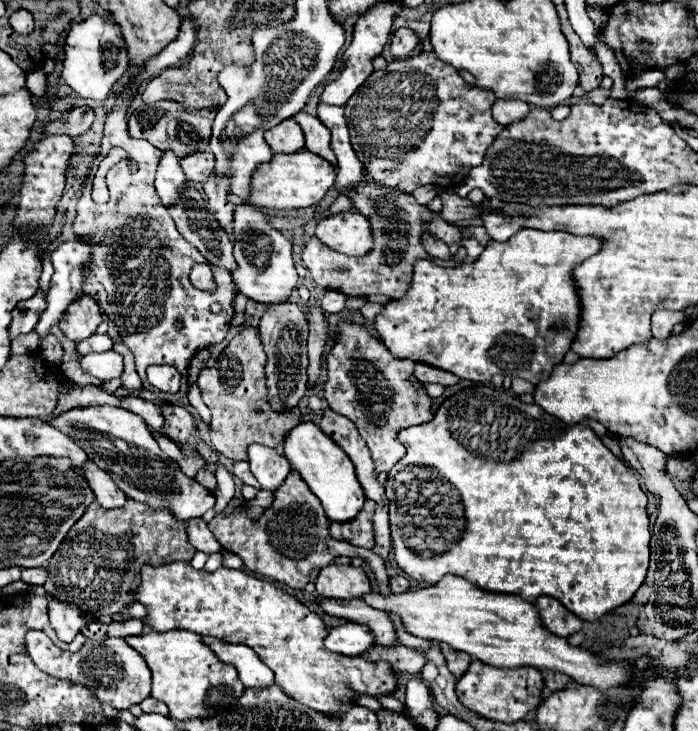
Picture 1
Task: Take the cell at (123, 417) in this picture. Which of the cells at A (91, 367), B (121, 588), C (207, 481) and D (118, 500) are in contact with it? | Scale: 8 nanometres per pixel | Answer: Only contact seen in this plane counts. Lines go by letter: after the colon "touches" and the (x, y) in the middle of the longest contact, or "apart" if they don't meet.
A: apart
B: touches (157, 509)
C: touches (203, 486)
D: touches (109, 477)

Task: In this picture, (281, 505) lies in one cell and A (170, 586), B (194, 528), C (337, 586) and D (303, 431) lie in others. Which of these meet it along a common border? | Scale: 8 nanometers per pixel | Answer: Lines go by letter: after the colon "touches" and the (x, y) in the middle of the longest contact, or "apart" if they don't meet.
A: touches (258, 575)
B: touches (214, 536)
C: touches (325, 566)
D: touches (312, 492)

